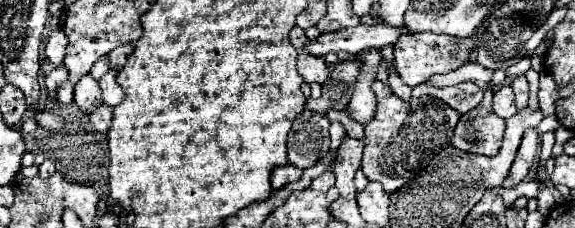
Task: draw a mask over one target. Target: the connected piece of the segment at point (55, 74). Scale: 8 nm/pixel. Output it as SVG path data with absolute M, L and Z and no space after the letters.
M57 65L55 69L51 69L47 75L45 75L45 87L49 91L55 91L63 81L67 79L67 69L63 65Z

